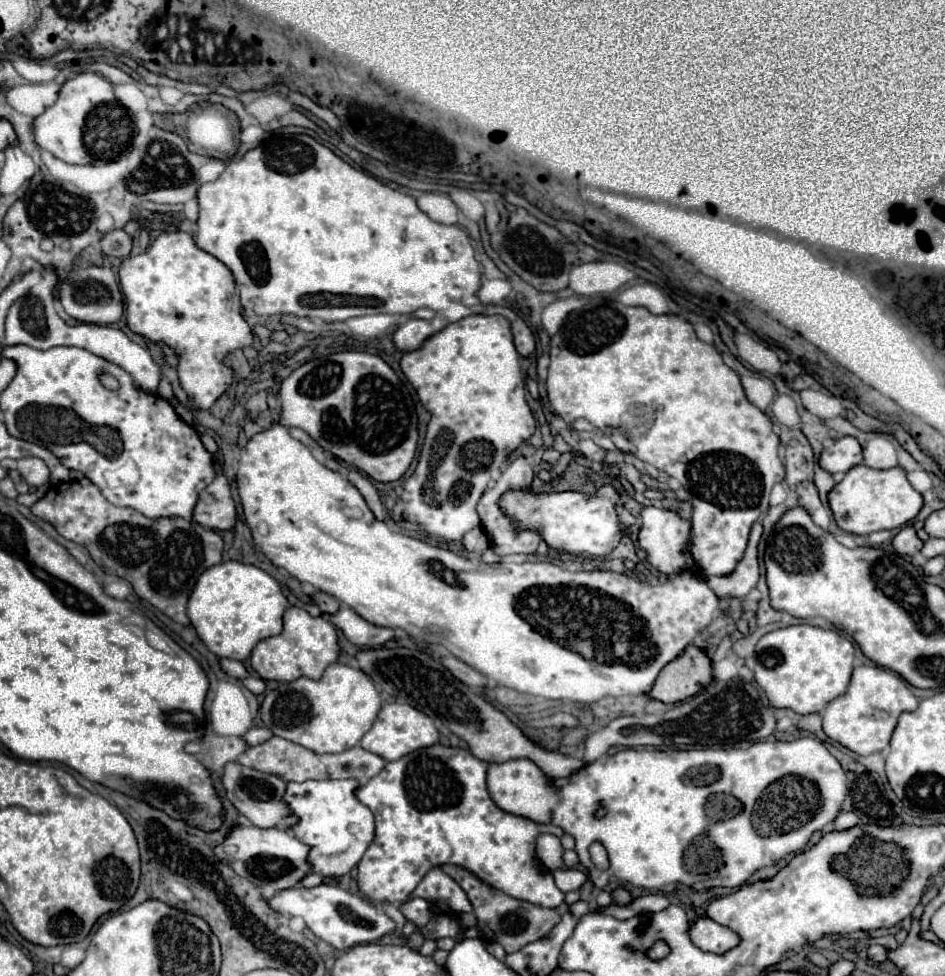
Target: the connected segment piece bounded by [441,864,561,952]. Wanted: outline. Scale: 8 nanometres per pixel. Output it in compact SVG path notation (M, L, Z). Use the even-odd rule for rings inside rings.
M443 864L441 870L445 874L449 874L469 896L471 904L473 904L473 912L477 916L477 928L485 934L483 938L489 942L489 930L493 934L493 940L499 942L507 952L517 952L519 948L523 948L529 942L535 942L543 936L547 936L551 932L551 928L561 920L561 916L557 914L557 910L547 910L541 906L535 906L531 902L521 902L515 900L511 896L507 896L501 890L489 888L487 884L483 884L477 876L473 876L469 870L455 866L455 864Z

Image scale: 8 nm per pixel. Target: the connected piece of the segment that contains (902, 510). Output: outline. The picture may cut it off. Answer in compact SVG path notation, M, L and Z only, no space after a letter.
M853 466L829 492L829 504L841 530L851 534L871 534L877 530L893 530L911 522L923 508L923 498L909 484L903 468L875 470L867 466Z

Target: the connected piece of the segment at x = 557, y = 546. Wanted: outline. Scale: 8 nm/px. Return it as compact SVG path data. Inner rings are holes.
M613 484L597 488L595 496L587 496L581 490L563 492L535 492L531 486L521 490L509 490L499 498L501 512L509 514L523 530L538 532L549 548L555 552L589 554L593 558L607 556L621 542L625 530L615 512L619 492Z

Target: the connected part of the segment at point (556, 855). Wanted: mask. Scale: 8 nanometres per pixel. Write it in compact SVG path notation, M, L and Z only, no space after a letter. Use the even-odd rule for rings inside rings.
M539 834L537 836L537 858L541 860L541 864L549 870L555 872L559 868L563 868L563 846L559 842L557 836L553 834Z

